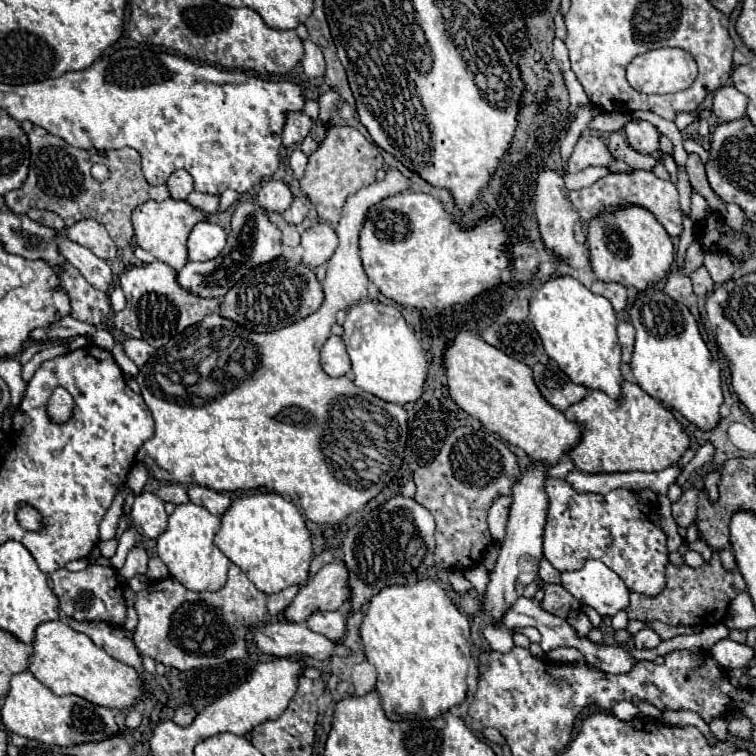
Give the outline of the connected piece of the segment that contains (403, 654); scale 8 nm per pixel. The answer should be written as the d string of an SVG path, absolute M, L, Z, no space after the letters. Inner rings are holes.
M424 578L412 586L392 586L376 594L360 636L366 660L378 672L376 692L390 720L402 720L404 714L432 720L466 700L470 624L434 580Z

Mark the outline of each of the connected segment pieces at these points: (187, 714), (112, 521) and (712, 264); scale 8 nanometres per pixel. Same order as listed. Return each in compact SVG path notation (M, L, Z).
M180 706L180 708L176 710L172 722L178 724L178 726L188 726L188 724L194 720L194 716L196 716L196 712L192 710L192 706Z
M120 492L114 502L112 502L112 508L106 512L102 524L100 524L100 538L102 540L110 540L114 534L116 534L116 528L118 528L118 520L120 520L120 514L122 514L122 504L124 504L124 492Z
M708 252L708 256L704 256L704 266L708 268L708 272L716 284L724 284L734 274L732 262L728 260L728 256L712 256L712 252Z

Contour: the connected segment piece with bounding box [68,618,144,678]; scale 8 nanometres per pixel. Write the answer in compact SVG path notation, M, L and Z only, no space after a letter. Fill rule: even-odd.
M68 620L68 626L74 628L76 632L82 632L82 634L88 634L98 646L102 646L110 656L114 656L116 660L122 660L124 664L136 668L140 672L140 676L144 678L144 668L142 668L142 662L140 662L140 656L136 652L136 646L130 638L126 638L122 634L122 630L108 622L78 622L78 620Z

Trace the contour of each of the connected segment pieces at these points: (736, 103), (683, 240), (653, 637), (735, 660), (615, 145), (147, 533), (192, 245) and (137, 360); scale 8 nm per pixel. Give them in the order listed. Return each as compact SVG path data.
M722 86L714 92L714 106L712 112L720 118L720 120L738 120L744 118L746 114L746 104L748 98L744 94L740 94L734 86Z
M684 214L684 230L680 234L680 246L678 246L678 252L676 252L676 266L678 270L684 270L684 258L686 258L686 250L688 246L694 242L694 220Z
M642 628L636 636L634 636L634 644L636 644L636 648L638 650L642 650L642 648L656 648L658 644L662 642L662 638L652 630L652 628Z
M730 638L716 642L716 644L710 648L710 652L712 652L714 660L716 660L722 668L726 668L726 670L748 666L750 660L754 658L754 650L752 650L752 648L748 648L748 646L744 646L744 644L738 644L738 642L730 640Z
M620 132L611 133L608 137L608 148L611 155L619 160L623 160L626 164L630 164L632 168L644 168L644 170L652 170L656 164L656 158L652 154L640 154L636 152L626 137Z
M142 492L140 496L136 496L130 516L132 516L132 526L144 538L150 540L156 540L168 526L164 502L152 492Z
M200 222L188 236L188 260L212 260L226 244L226 232L218 224Z
M126 338L122 342L122 350L136 366L142 366L154 354L154 348L148 342L136 340L136 338Z

